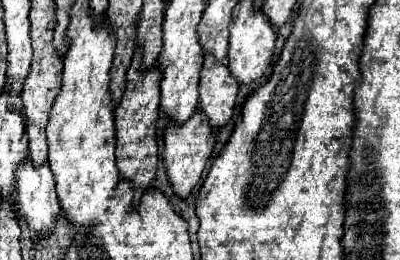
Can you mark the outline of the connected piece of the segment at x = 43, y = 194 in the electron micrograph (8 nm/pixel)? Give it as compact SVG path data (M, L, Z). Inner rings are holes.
M28 158L16 174L16 208L26 218L28 228L36 234L52 230L56 216L60 212L60 202L56 200L56 182L48 162L40 168L32 168Z

